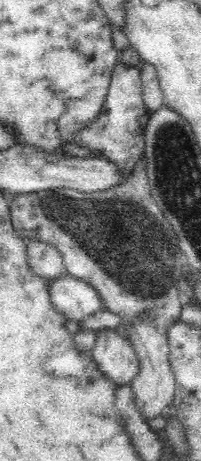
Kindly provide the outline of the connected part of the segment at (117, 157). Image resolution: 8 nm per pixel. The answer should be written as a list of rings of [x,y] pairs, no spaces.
[[[118,62],[111,73],[108,91],[98,117],[90,125],[84,126],[80,131],[75,131],[72,136],[72,141],[77,146],[89,148],[96,153],[96,156],[103,156],[114,162],[122,176],[129,176],[133,172],[145,146],[143,126],[152,111],[145,105],[142,92],[143,84],[139,66],[131,67]]]

